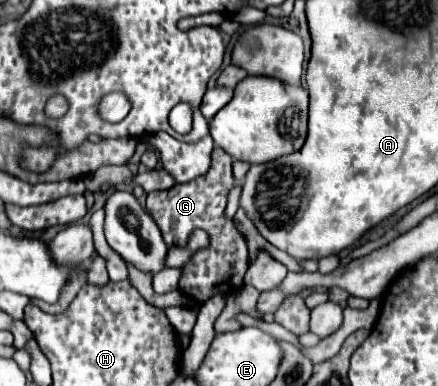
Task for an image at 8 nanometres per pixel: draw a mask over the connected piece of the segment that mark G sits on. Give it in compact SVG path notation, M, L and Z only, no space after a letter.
M213 150L213 164L207 174L187 182L187 184L175 184L169 190L159 190L147 194L147 210L161 228L163 240L173 246L185 246L189 242L189 236L193 230L201 228L209 234L209 246L195 252L193 260L183 266L183 278L181 278L181 292L187 296L193 296L199 302L209 300L215 294L233 294L243 284L243 276L249 268L249 256L247 256L247 244L245 238L237 232L233 226L233 220L223 216L223 210L227 206L227 196L235 184L233 172L231 172L233 158L221 150Z

